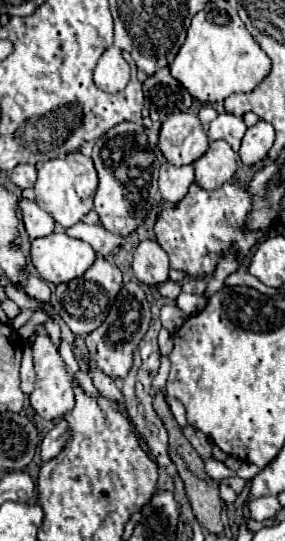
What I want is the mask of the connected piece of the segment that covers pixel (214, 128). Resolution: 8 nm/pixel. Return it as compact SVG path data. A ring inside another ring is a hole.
M221 113L221 115L209 125L207 137L209 137L209 141L217 141L217 139L227 141L227 143L231 145L231 149L235 149L235 153L237 153L245 131L247 131L247 125L243 123L241 117L235 117L235 115L231 115L231 113Z

